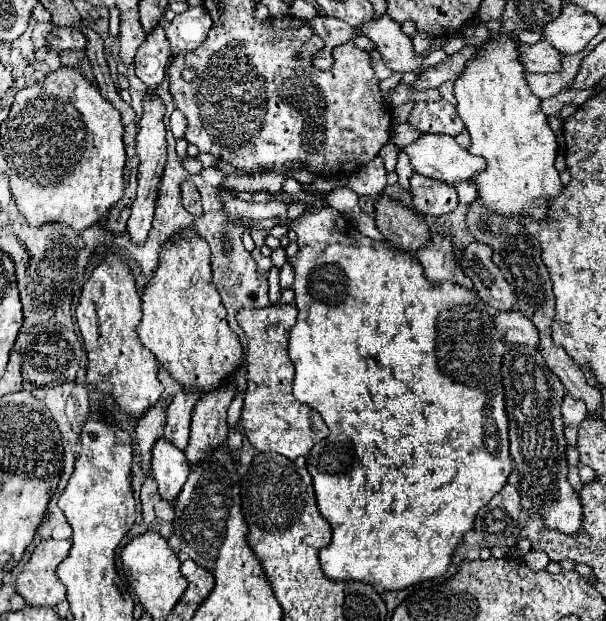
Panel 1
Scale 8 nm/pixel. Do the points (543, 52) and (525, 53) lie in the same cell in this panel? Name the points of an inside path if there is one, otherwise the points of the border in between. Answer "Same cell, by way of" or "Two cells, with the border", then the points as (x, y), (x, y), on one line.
Same cell, by way of (534, 51)

